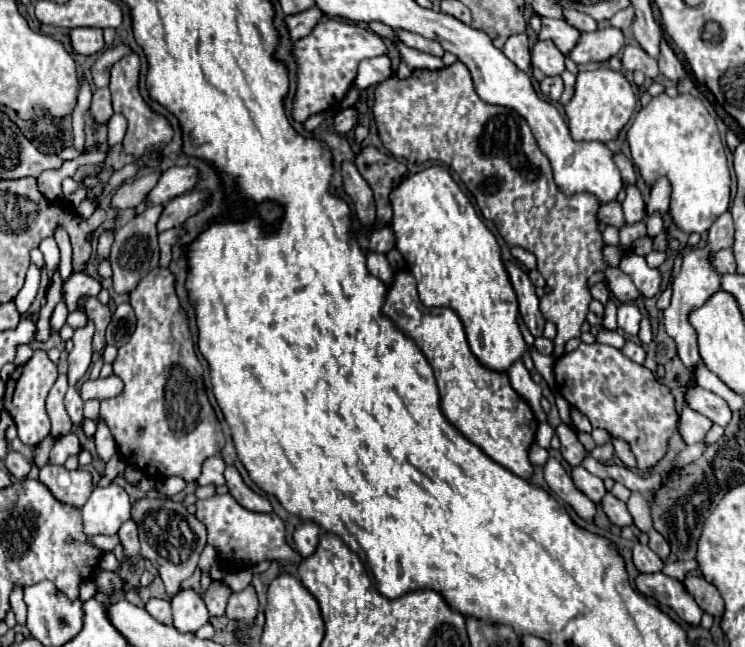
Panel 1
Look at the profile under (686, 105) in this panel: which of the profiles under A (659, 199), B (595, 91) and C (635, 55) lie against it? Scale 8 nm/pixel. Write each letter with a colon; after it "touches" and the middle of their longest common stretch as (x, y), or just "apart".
A: touches (670, 188)
B: touches (634, 114)
C: apart

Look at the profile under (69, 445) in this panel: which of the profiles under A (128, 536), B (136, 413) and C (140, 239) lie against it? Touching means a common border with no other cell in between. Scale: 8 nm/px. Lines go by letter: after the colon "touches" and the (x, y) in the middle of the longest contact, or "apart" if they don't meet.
A: apart
B: apart
C: apart

